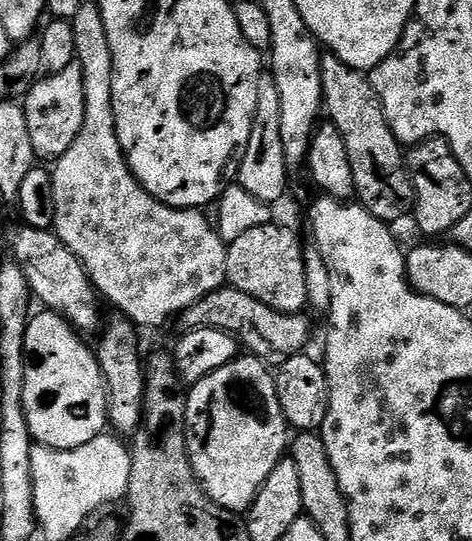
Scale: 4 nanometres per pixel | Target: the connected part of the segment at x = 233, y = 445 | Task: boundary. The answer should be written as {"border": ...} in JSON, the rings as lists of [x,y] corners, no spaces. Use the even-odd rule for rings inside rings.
{"border":[[[240,354],[190,385],[187,394],[187,451],[191,453],[195,476],[210,500],[240,514],[250,509],[265,478],[284,459],[289,448],[289,425],[279,401],[277,376],[263,364],[266,363],[254,354]]]}

